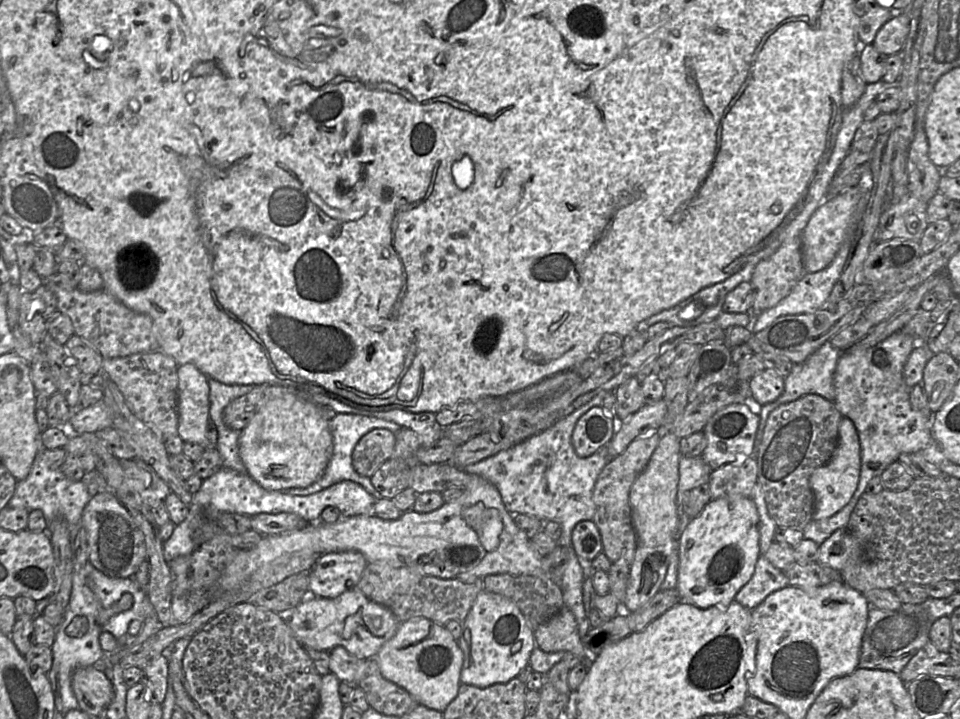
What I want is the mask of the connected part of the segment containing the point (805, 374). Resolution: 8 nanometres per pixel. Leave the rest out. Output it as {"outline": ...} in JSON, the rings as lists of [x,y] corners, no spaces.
{"outline":[[[830,340],[825,342],[816,352],[809,356],[804,362],[799,364],[794,363],[791,373],[786,378],[784,378],[785,388],[781,396],[777,400],[765,404],[763,406],[755,406],[753,404],[755,412],[760,417],[760,423],[758,426],[758,431],[755,440],[755,452],[758,450],[758,447],[761,443],[764,434],[764,428],[769,414],[781,404],[792,402],[807,394],[817,394],[829,401],[834,401],[835,388],[833,378],[841,353],[842,351],[834,347]]]}

